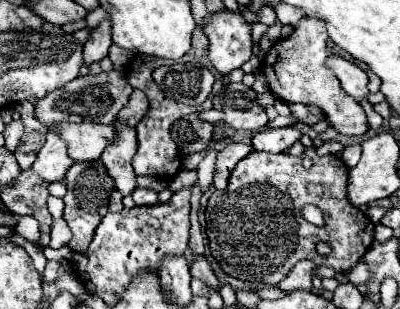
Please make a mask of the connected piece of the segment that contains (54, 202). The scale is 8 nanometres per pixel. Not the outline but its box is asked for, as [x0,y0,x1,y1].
[47,196,64,219]

